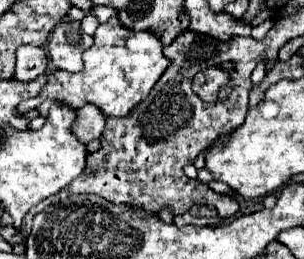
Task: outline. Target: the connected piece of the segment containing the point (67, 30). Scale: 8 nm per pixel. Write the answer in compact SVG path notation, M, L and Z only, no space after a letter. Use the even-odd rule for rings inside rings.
M65 19L63 25L53 29L49 39L49 59L55 69L81 71L83 69L83 51L93 45L93 37L83 33L79 21Z

